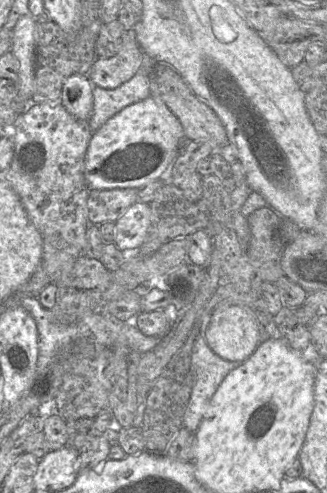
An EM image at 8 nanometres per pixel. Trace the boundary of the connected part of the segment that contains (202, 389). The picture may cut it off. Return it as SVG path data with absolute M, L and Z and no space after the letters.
M202 335L195 339L190 354L194 384L183 417L183 426L187 430L196 432L216 389L240 363L225 360L215 354Z

